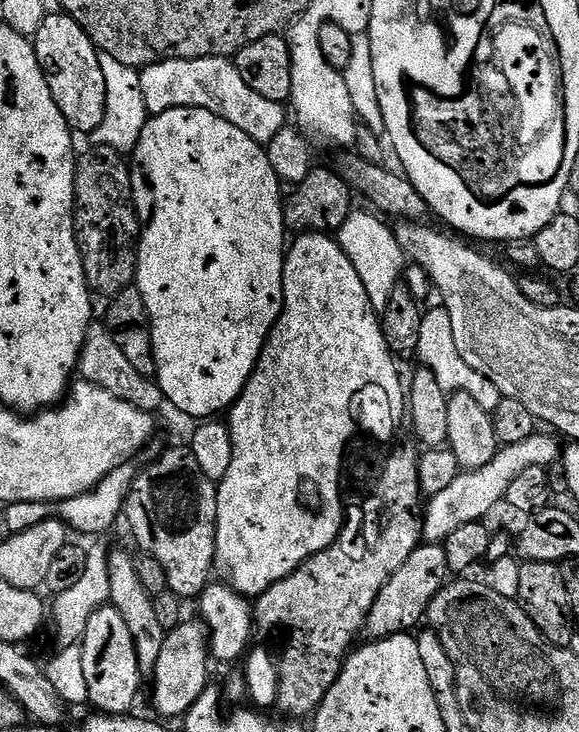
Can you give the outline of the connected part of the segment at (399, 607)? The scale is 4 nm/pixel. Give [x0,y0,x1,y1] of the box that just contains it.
[363,543,449,642]

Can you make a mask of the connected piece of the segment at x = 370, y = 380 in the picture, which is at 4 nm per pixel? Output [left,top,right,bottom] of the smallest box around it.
[215,232,407,598]

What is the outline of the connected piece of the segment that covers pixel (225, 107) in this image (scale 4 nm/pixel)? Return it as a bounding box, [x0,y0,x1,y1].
[140,56,286,146]

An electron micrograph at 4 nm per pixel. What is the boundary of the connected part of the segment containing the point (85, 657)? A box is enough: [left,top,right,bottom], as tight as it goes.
[79,606,140,716]

